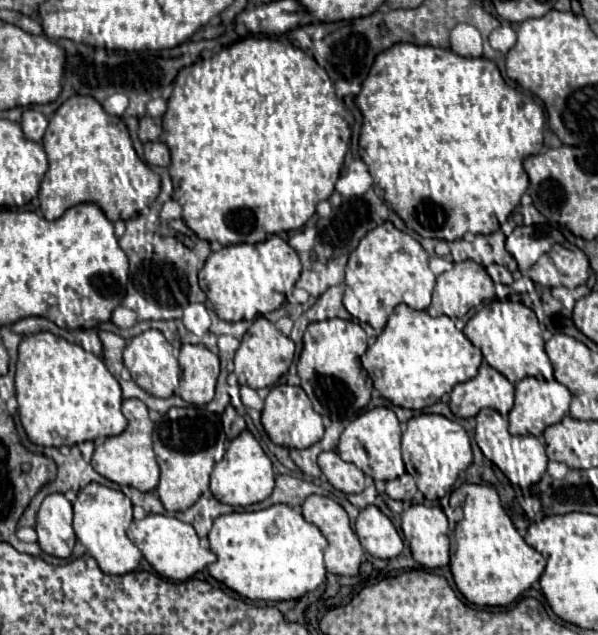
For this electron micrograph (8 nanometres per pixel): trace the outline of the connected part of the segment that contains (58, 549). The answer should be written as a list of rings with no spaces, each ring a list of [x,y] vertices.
[[[52,493],[42,501],[34,529],[44,553],[54,557],[72,555],[72,547],[76,543],[72,504],[62,493]]]

